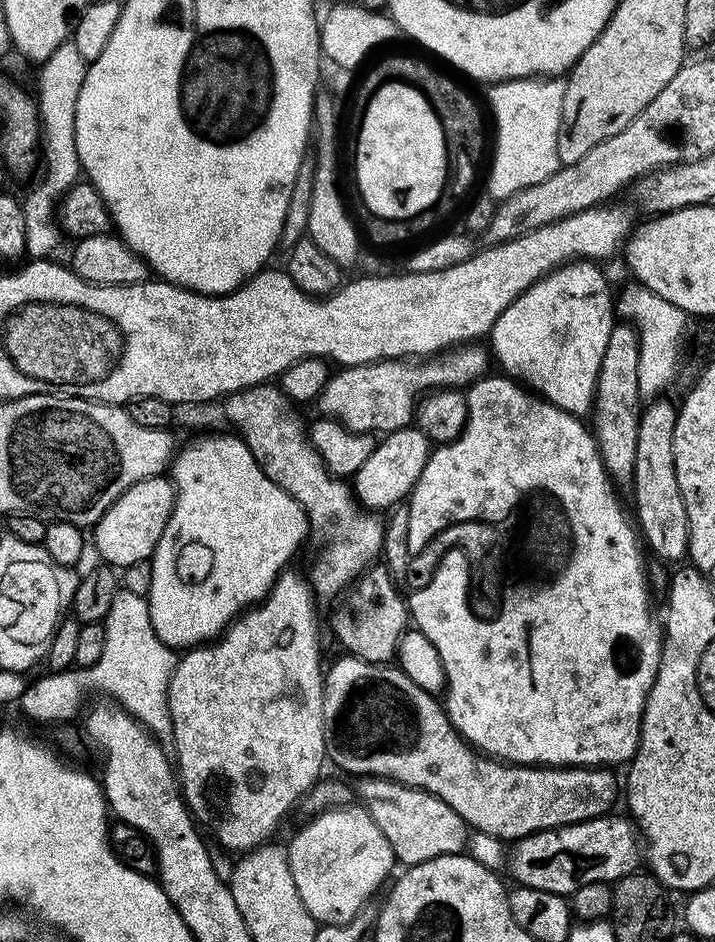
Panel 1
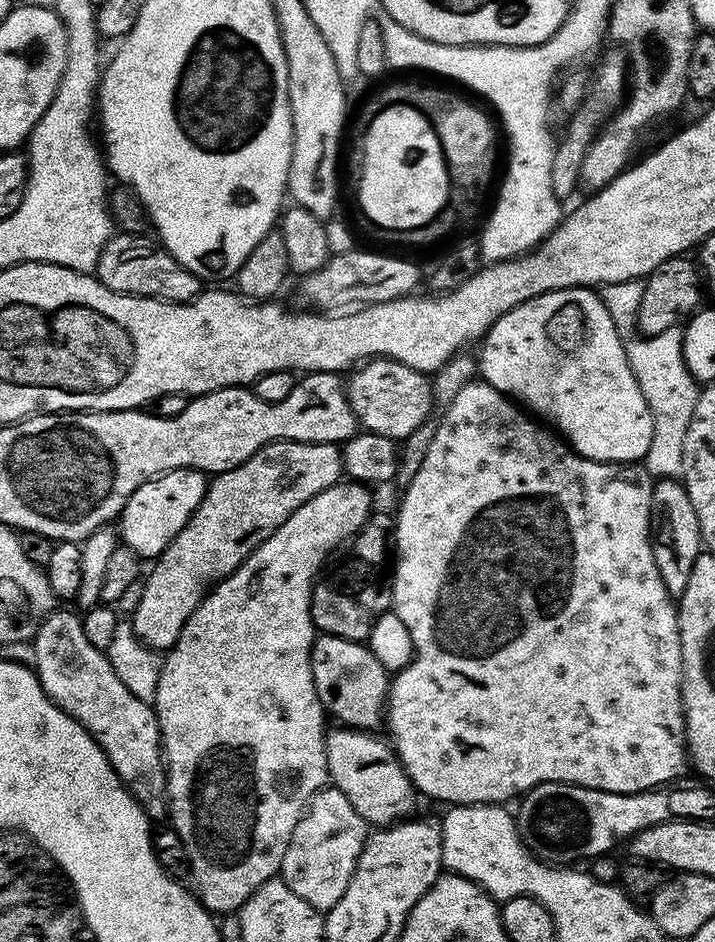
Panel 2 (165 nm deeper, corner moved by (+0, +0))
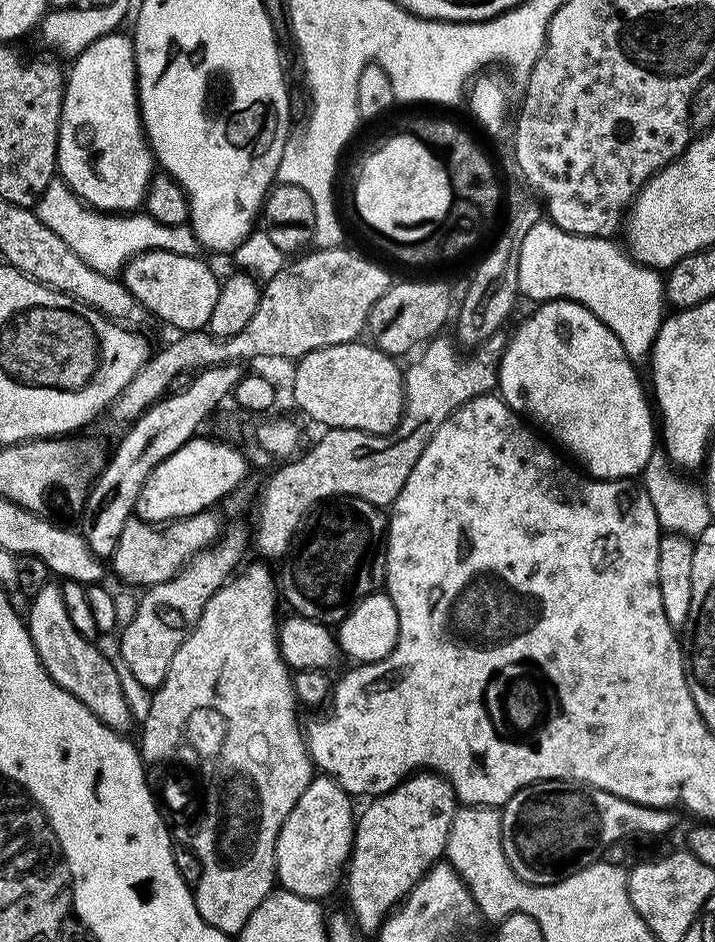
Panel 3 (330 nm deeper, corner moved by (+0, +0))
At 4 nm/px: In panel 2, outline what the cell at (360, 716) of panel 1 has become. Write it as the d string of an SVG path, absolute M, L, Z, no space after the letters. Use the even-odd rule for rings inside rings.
M327 634L317 635L316 641L312 643L310 666L314 674L314 690L324 706L325 713L336 712L337 718L340 719L337 721L346 728L376 730L379 724L381 727L388 707L390 673L388 669L382 666L382 662L378 662L378 658L374 658L372 649L368 647L367 643Z

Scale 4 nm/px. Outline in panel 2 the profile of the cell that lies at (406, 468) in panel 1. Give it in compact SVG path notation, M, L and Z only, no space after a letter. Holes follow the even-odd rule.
M341 482L333 488L322 490L322 494L310 498L310 502L298 506L298 510L294 510L294 514L290 514L290 518L286 518L286 522L282 522L282 526L278 526L278 530L274 530L274 534L266 538L266 542L259 544L225 580L221 580L209 591L204 601L188 616L186 626L182 626L182 634L178 634L174 646L167 649L163 657L160 677L156 683L154 707L160 727L164 766L168 773L166 812L169 817L172 815L170 827L178 834L178 838L182 838L182 842L186 842L190 858L190 876L193 881L196 879L195 891L198 893L198 899L213 914L239 913L250 894L254 894L258 886L262 886L279 873L286 858L286 850L290 846L290 838L294 834L294 826L298 826L309 800L329 783L324 745L326 713L314 690L314 674L310 666L312 643L318 635L318 629L312 622L312 587L316 585L329 557L368 522L368 517L374 511L372 496L368 492L371 491L359 482Z

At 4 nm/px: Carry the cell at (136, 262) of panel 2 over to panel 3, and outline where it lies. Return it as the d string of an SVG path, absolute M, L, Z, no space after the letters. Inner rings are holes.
M151 249L148 252L138 253L122 269L122 279L126 290L138 298L138 302L153 317L156 316L164 324L177 328L177 333L199 332L207 329L210 322L210 314L214 314L214 305L218 302L220 293L221 277L216 277L216 272L200 260L199 255L187 256L186 254L171 253L170 250Z

